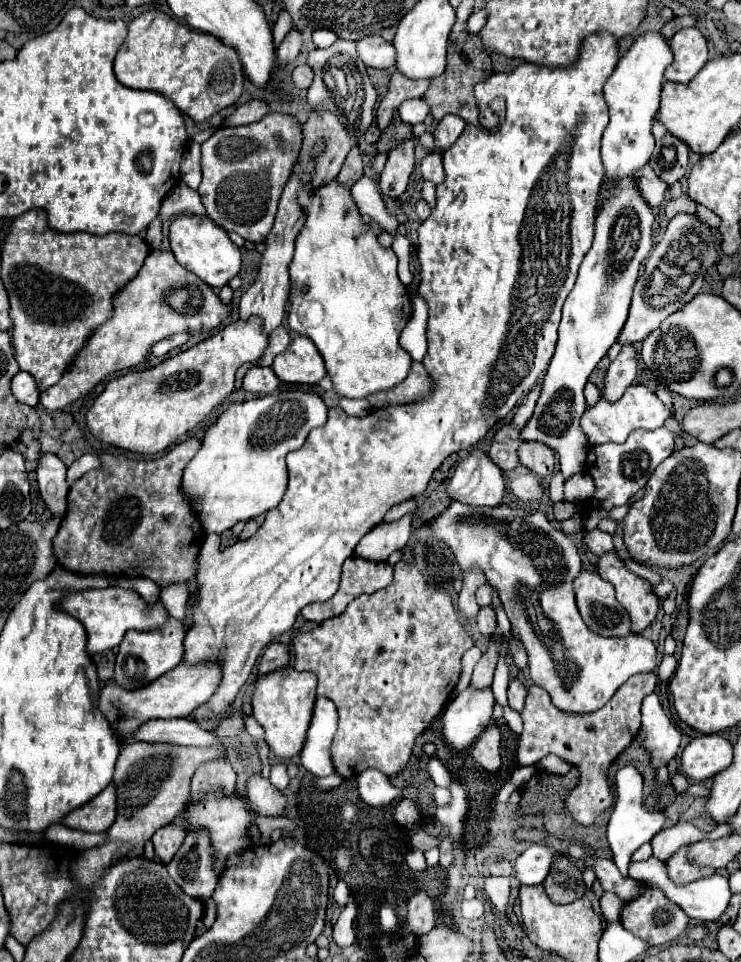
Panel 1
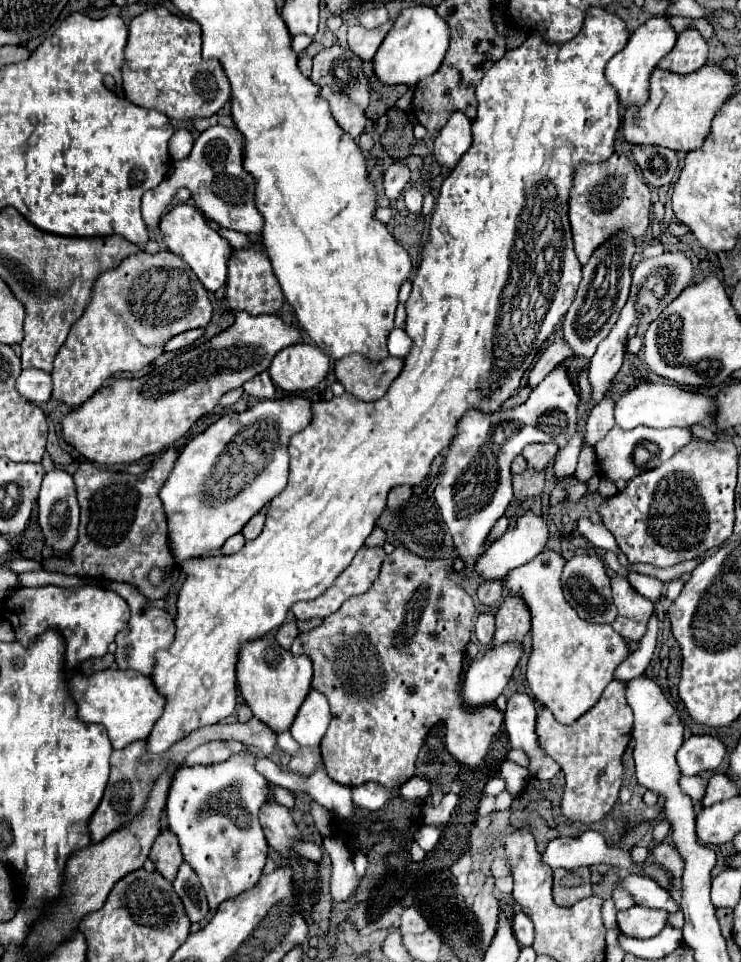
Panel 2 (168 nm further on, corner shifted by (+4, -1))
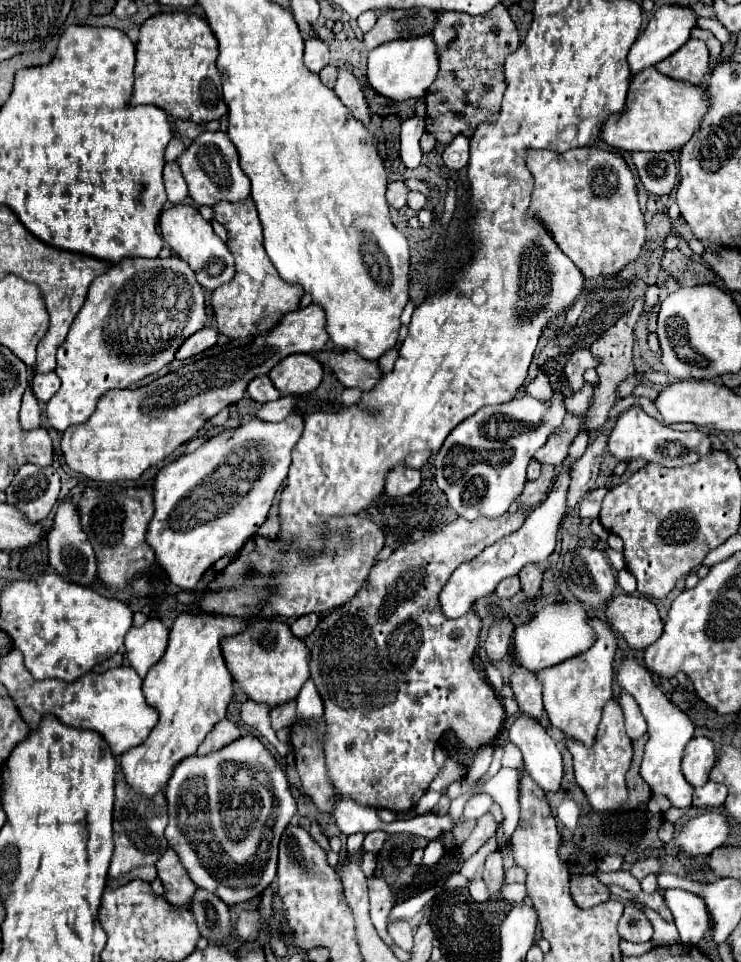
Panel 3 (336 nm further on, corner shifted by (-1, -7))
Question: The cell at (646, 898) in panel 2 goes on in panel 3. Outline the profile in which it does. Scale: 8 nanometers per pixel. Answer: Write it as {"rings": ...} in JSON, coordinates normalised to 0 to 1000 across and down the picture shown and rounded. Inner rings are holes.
{"rings":[[[907,923],[896,925],[896,940],[910,952],[912,965],[918,969],[918,977],[923,981],[942,981],[953,967],[958,965],[958,950],[953,946],[953,940],[945,931]]]}

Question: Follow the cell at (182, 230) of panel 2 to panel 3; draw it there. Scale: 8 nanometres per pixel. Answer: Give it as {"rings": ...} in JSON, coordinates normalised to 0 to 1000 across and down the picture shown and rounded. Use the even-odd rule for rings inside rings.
{"rings":[[[238,212],[229,218],[221,218],[216,225],[216,241],[221,252],[248,270],[256,274],[256,279],[265,283],[265,291],[273,299],[289,304],[291,299],[308,295],[316,289],[318,277],[316,277],[316,266],[305,258],[305,254],[291,245],[286,239],[283,231],[278,231],[267,216],[251,214],[251,212]]]}

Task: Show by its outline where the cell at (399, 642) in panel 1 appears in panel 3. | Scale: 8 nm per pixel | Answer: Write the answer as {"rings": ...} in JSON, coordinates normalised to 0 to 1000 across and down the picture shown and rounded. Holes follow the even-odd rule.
{"rings":[[[699,530],[696,534],[683,532],[667,541],[645,538],[634,543],[615,538],[594,553],[572,557],[567,563],[540,568],[524,582],[505,586],[494,609],[472,624],[472,634],[456,632],[445,638],[451,640],[448,663],[443,663],[445,657],[435,653],[426,653],[410,663],[410,669],[421,680],[418,701],[440,736],[437,786],[443,809],[456,825],[472,827],[489,838],[548,844],[570,830],[591,805],[586,778],[596,761],[613,759],[621,773],[640,784],[669,771],[683,740],[667,721],[667,715],[656,711],[637,692],[648,661],[648,642],[634,634],[618,644],[602,644],[596,632],[591,632],[591,613],[596,613],[596,607],[602,607],[618,586],[640,582],[656,568],[696,553],[707,541],[707,530]]]}

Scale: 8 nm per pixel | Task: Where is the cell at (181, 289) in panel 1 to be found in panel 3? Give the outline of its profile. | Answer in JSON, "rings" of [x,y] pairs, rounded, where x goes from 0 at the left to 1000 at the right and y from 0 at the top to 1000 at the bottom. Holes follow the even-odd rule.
{"rings":[[[229,266],[224,270],[167,268],[165,272],[154,274],[148,281],[143,281],[121,295],[119,310],[111,322],[105,324],[100,337],[94,339],[86,358],[78,362],[76,389],[84,395],[84,401],[73,410],[73,414],[62,420],[62,432],[67,437],[67,443],[76,445],[78,449],[86,449],[92,443],[116,439],[121,430],[130,426],[132,414],[143,405],[173,403],[173,399],[189,397],[200,389],[211,389],[235,374],[235,368],[243,362],[243,358],[262,345],[273,343],[275,339],[278,339],[275,301],[265,293],[262,281],[256,281],[246,268],[240,266]]]}

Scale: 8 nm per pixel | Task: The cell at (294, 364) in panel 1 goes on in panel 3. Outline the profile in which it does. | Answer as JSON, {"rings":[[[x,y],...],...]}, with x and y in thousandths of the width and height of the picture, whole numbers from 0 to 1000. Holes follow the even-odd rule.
{"rings":[[[391,368],[364,385],[367,399],[381,410],[418,410],[424,407],[437,391],[435,378],[418,368]]]}

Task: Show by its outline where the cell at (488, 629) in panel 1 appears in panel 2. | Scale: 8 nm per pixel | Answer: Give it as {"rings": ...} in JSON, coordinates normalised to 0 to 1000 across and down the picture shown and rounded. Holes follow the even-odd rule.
{"rings":[[[649,638],[649,640],[644,642],[641,659],[644,659],[644,665],[646,665],[652,672],[663,672],[665,659],[668,659],[668,642],[665,642],[665,638]]]}

